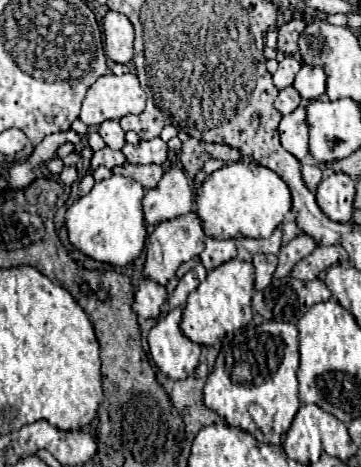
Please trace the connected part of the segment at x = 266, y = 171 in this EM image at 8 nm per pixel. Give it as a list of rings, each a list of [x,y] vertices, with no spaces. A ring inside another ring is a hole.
[[[244,158],[222,166],[210,174],[198,194],[198,216],[204,224],[204,232],[214,238],[268,238],[284,220],[292,208],[292,196],[286,182],[270,168]]]

